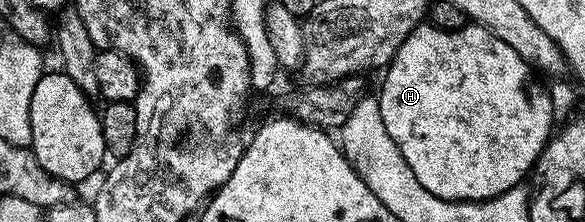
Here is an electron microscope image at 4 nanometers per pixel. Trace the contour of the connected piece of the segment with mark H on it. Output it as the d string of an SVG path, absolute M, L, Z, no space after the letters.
M425 22L408 35L406 42L402 42L398 54L394 54L392 63L387 65L386 71L383 73L383 75L385 74L384 85L381 86L380 92L378 91L380 113L382 122L386 122L386 130L390 133L390 138L394 138L398 150L402 150L402 158L406 158L410 170L414 170L414 178L418 178L418 182L422 182L422 186L426 186L426 190L430 190L430 194L443 200L475 200L479 202L492 200L498 194L525 183L524 175L527 172L529 175L535 169L536 159L540 157L554 132L554 127L552 128L552 123L554 123L552 97L549 89L535 84L528 71L530 71L528 61L522 59L518 54L514 54L514 50L510 50L510 46L506 46L506 42L502 42L502 38L498 38L480 24L469 22L458 30L446 30L436 27L431 22Z

